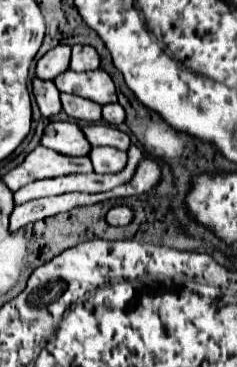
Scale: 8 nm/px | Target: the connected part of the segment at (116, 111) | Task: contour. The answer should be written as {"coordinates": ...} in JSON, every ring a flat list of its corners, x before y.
{"coordinates":[[110,103,110,105,104,105,102,107,102,117,106,123,110,125,120,125,124,123,124,109,120,103]]}

